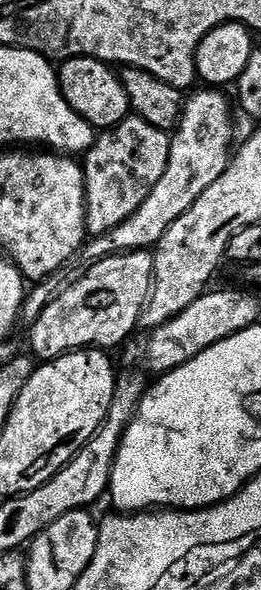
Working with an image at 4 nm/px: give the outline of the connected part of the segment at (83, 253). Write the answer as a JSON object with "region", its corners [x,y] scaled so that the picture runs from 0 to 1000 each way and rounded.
{"region":[[[747,151],[713,163],[701,190],[686,200],[686,214],[670,217],[655,229],[655,251],[648,253],[648,280],[632,280],[632,295],[621,297],[617,307],[602,307],[602,314],[586,320],[586,327],[571,327],[571,334],[556,334],[556,341],[540,341],[540,354],[525,354],[525,361],[510,361],[510,368],[494,368],[479,375],[464,375],[464,381],[448,381],[448,388],[433,388],[414,398],[372,398],[337,403],[318,417],[303,420],[287,437],[264,441],[230,459],[207,466],[184,466],[172,473],[153,473],[130,481],[134,486],[100,495],[88,510],[88,525],[80,541],[92,549],[115,551],[134,541],[157,534],[172,524],[172,517],[226,498],[230,492],[257,485],[261,480],[287,478],[310,464],[310,456],[356,451],[372,442],[418,437],[421,432],[444,429],[483,429],[490,425],[559,425],[590,420],[598,412],[617,408],[617,402],[632,402],[632,395],[648,395],[648,381],[663,381],[663,375],[678,375],[678,368],[693,368],[732,353],[739,341],[755,341],[755,334],[770,334],[770,327],[785,327],[785,320],[801,320],[801,314],[816,314],[816,307],[831,307],[831,300],[847,300],[847,293],[862,293],[870,278],[885,275],[893,261],[893,242],[885,249],[885,234],[900,229],[900,208],[885,203],[885,181],[893,188],[893,175],[854,163],[858,156],[839,151],[778,151],[793,154],[762,154]]]}

